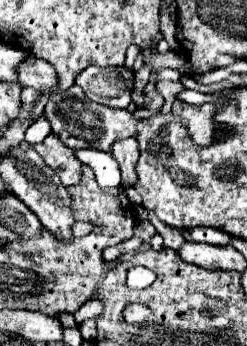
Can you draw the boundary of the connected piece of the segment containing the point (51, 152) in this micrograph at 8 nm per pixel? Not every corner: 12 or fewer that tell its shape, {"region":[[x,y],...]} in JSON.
{"region":[[59,136],[35,144],[39,156],[57,172],[63,186],[81,182],[81,160]]}

